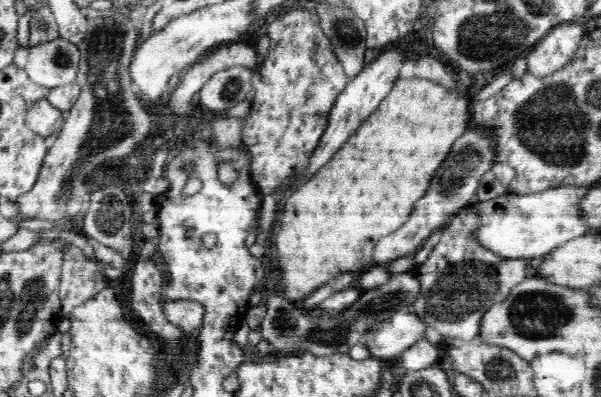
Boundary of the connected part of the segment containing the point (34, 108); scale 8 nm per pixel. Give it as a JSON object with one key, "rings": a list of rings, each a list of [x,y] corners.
{"rings":[[[46,99],[36,102],[27,110],[26,126],[45,140],[60,131],[64,122],[61,111],[52,107]]]}

